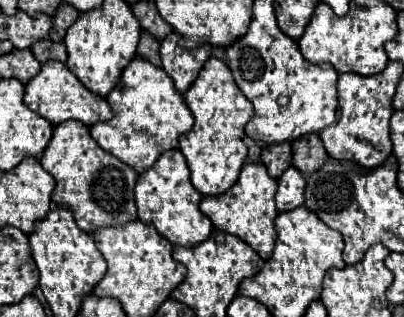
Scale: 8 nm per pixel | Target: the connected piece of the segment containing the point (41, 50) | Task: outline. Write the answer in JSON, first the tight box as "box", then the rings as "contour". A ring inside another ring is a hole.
{"box":[31,41,67,63],"contour":[[[39,41],[37,45],[31,47],[35,59],[39,63],[45,63],[49,59],[55,59],[55,61],[61,61],[65,63],[67,61],[67,51],[65,51],[65,45],[63,43],[53,43],[53,41]]]}

